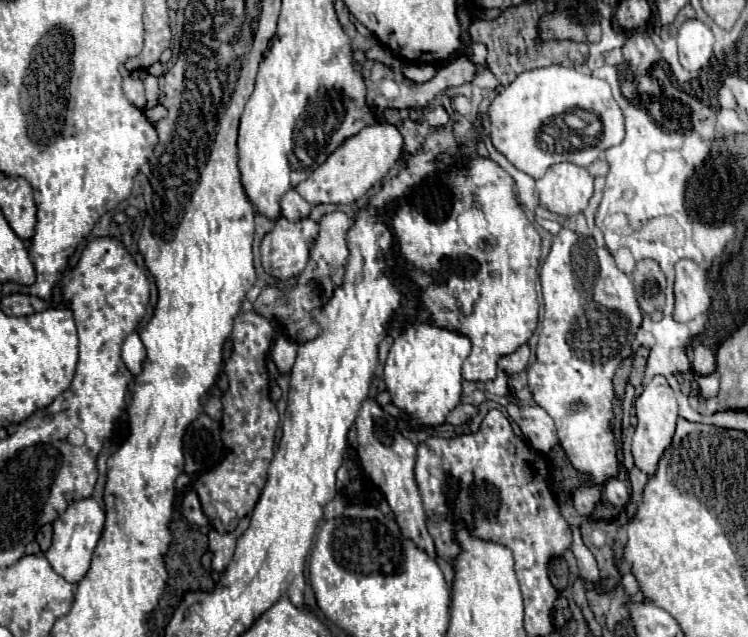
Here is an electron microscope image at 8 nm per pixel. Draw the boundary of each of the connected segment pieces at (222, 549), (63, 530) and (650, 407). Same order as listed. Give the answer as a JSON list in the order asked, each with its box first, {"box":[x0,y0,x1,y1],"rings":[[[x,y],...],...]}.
[{"box":[208,516,250,574],"rings":[[[247,516],[239,521],[236,530],[232,530],[232,532],[220,534],[216,530],[210,530],[208,538],[210,538],[210,550],[214,552],[214,558],[212,558],[212,570],[214,572],[222,574],[226,570],[228,562],[232,560],[236,540],[247,530],[249,524],[250,518]]]},{"box":[46,498,104,584],"rings":[[[94,498],[76,500],[68,506],[68,510],[58,520],[54,520],[52,526],[54,526],[54,538],[52,538],[50,550],[46,552],[46,558],[62,578],[76,584],[82,580],[82,576],[90,568],[92,552],[104,530],[104,510],[100,508],[100,504]]]},{"box":[632,376,678,476],"rings":[[[654,376],[642,390],[642,394],[636,398],[634,402],[636,408],[636,432],[632,438],[632,456],[634,456],[634,464],[646,472],[648,476],[652,476],[656,472],[656,464],[662,456],[662,452],[670,446],[672,436],[674,436],[674,426],[678,420],[678,404],[674,398],[674,392],[668,384],[668,380],[664,376]]]}]

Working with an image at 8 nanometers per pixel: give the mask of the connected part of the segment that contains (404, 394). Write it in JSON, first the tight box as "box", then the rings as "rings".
{"box":[382,322,470,428],"rings":[[[430,322],[410,324],[394,340],[382,378],[392,396],[392,404],[402,410],[402,420],[410,428],[440,426],[446,422],[446,416],[460,404],[462,364],[468,354],[470,340],[466,336],[436,328]]]}

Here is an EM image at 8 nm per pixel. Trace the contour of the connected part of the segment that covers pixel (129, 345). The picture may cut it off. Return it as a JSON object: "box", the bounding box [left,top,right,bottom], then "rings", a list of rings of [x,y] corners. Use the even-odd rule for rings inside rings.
{"box":[122,332,146,376],"rings":[[[132,332],[126,340],[124,340],[124,346],[122,346],[122,360],[126,362],[128,370],[138,376],[138,372],[142,372],[142,362],[146,358],[146,348],[144,344],[140,342],[140,336],[136,332]]]}

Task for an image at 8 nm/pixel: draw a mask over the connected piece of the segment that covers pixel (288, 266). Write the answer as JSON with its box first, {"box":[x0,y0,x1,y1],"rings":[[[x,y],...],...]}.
{"box":[260,218,318,280],"rings":[[[280,218],[260,246],[264,270],[278,280],[298,276],[308,264],[308,252],[316,236],[318,222],[312,218],[295,222]]]}

